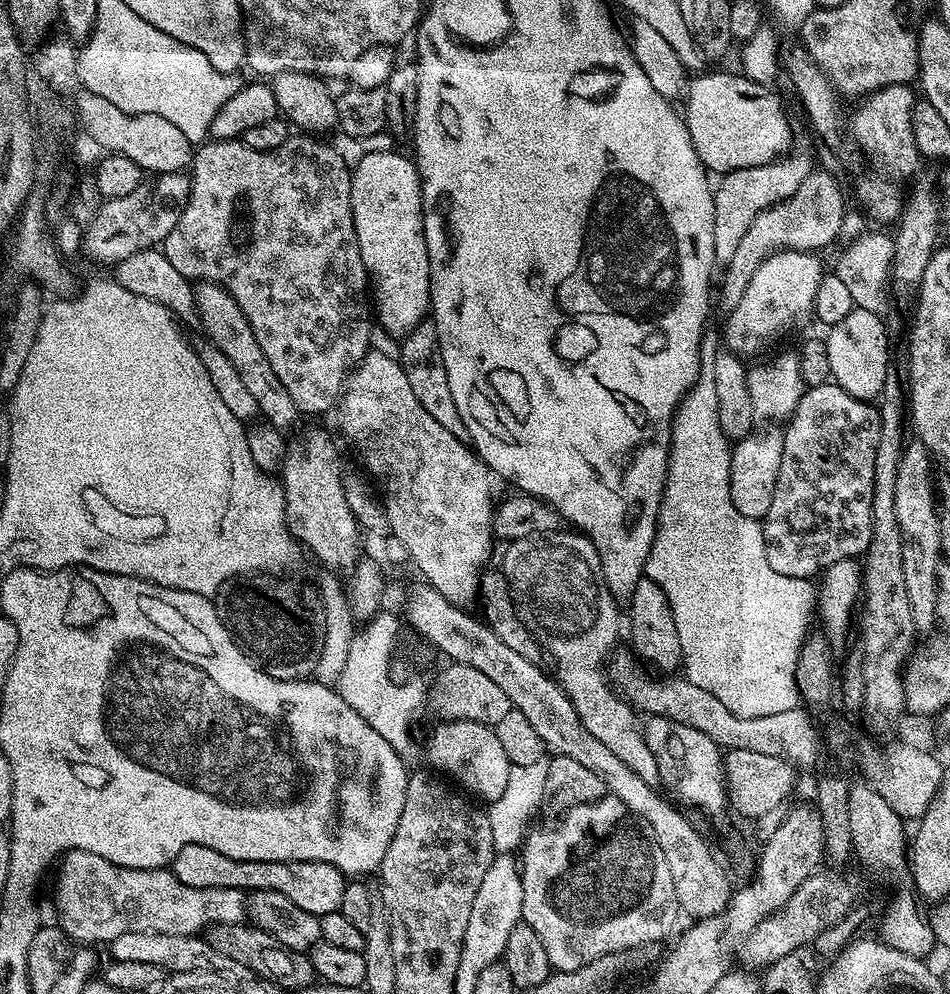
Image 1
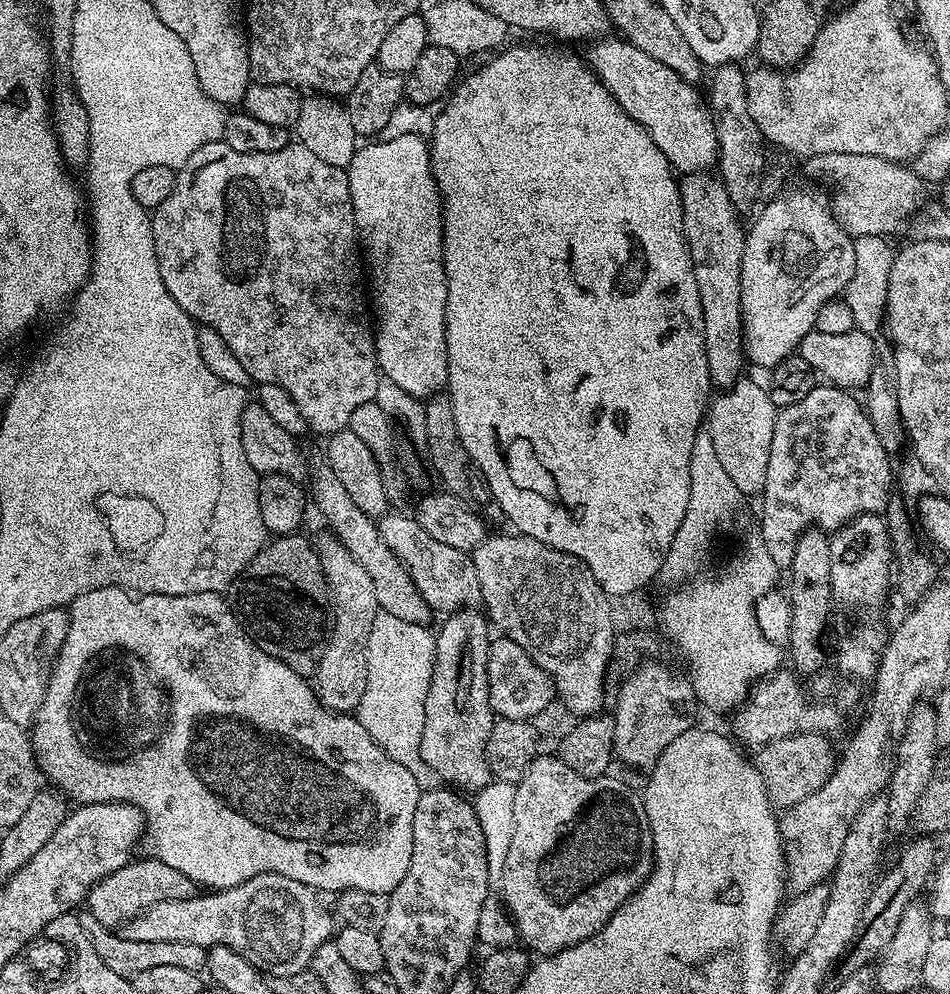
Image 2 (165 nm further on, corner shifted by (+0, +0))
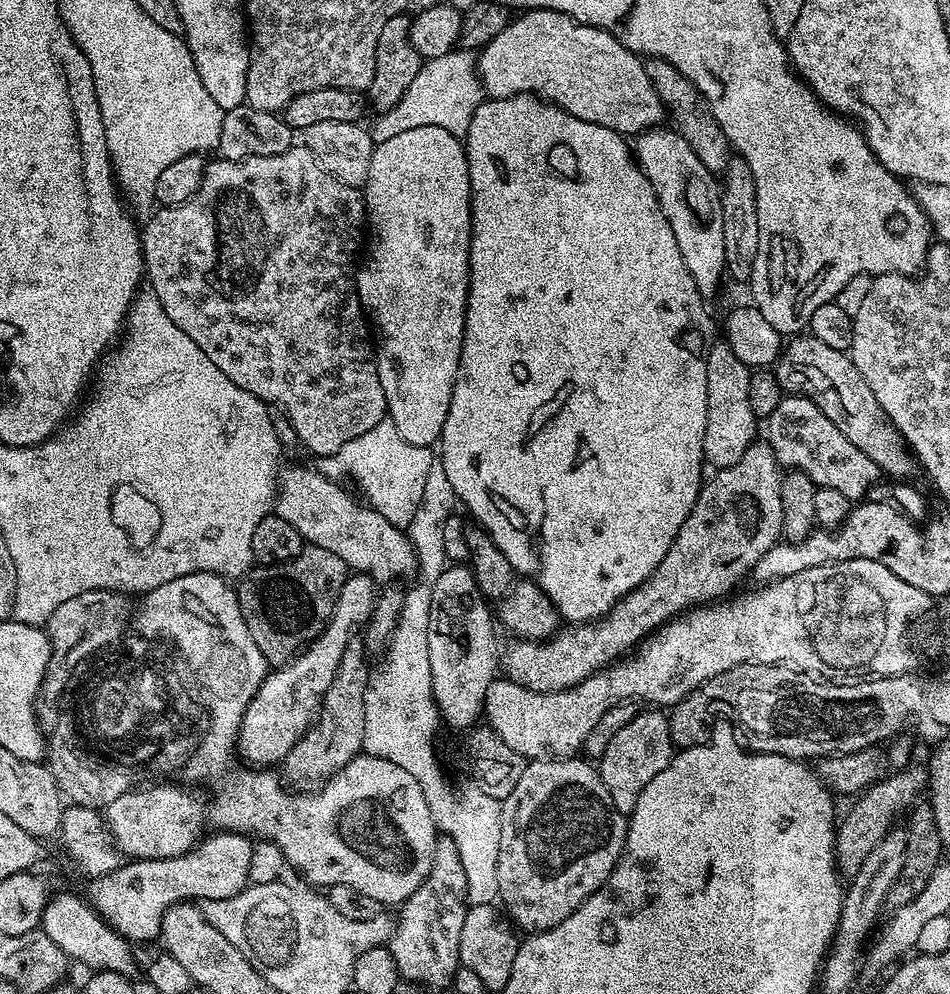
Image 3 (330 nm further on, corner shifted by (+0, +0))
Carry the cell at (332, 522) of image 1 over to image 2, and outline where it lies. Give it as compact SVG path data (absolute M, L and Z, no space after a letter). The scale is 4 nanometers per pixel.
M328 534L328 537L318 544L318 551L324 571L326 596L330 601L330 631L324 653L314 673L314 691L321 704L330 711L352 714L362 702L362 694L366 694L366 650L370 642L370 630L374 626L374 618L378 615L378 605L374 598L374 582L370 582L370 574L366 574L362 562L355 560L335 535Z

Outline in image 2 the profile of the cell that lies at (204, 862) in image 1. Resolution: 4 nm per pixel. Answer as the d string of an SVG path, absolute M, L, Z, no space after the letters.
M149 856L142 858L129 861L121 870L99 880L88 892L87 909L110 929L131 923L145 909L158 902L184 901L198 894L198 886L178 870L171 869L166 862Z

